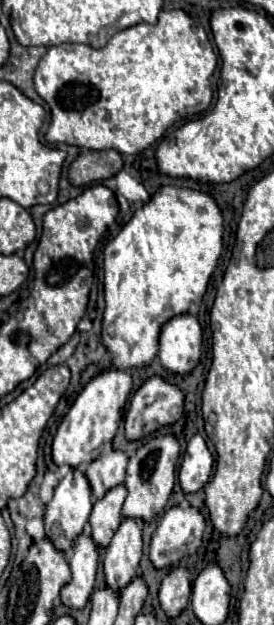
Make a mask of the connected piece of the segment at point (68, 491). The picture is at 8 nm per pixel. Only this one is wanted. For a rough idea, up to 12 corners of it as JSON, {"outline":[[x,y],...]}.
{"outline":[[79,468],[59,480],[45,508],[47,538],[63,552],[91,514]]}

